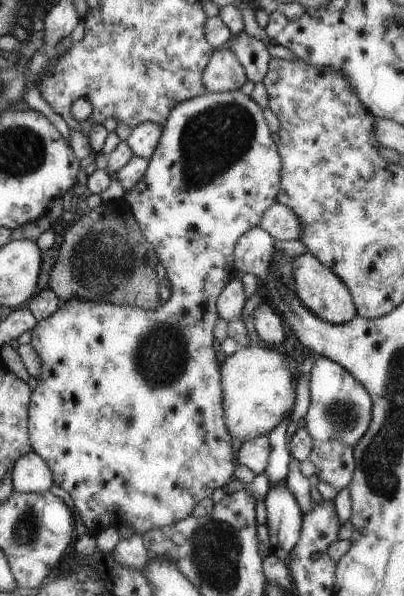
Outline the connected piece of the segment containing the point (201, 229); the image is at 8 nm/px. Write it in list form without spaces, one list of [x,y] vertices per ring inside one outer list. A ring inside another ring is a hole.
[[[229,91],[229,92],[216,92],[216,93],[205,93],[205,95],[199,95],[189,100],[183,101],[183,103],[177,103],[175,108],[171,111],[167,122],[164,124],[162,129],[161,138],[159,139],[155,153],[149,159],[149,164],[143,178],[131,189],[131,191],[125,191],[122,199],[127,203],[128,207],[131,209],[131,213],[134,216],[134,219],[139,223],[141,232],[147,241],[153,243],[155,252],[157,253],[160,262],[163,264],[165,271],[167,273],[167,278],[171,284],[171,297],[168,301],[163,302],[155,311],[145,311],[139,307],[131,306],[119,306],[116,304],[103,304],[91,301],[83,301],[81,299],[72,298],[69,301],[61,302],[59,308],[52,314],[49,315],[46,319],[39,320],[37,325],[33,327],[32,330],[32,343],[35,347],[36,353],[39,355],[39,375],[37,375],[38,385],[35,387],[31,395],[31,406],[30,406],[30,437],[31,437],[31,446],[32,452],[38,454],[51,469],[53,481],[56,485],[63,488],[71,498],[73,499],[73,510],[79,513],[81,520],[83,521],[87,531],[91,535],[97,535],[101,532],[106,531],[110,527],[131,527],[129,529],[133,530],[134,533],[139,533],[139,535],[145,535],[147,531],[151,529],[161,529],[161,527],[169,527],[169,525],[179,523],[183,519],[190,517],[193,513],[193,509],[197,506],[199,501],[202,501],[206,498],[211,498],[212,494],[216,489],[223,488],[227,482],[230,481],[231,477],[234,477],[235,471],[235,462],[236,455],[233,451],[233,443],[231,438],[231,433],[225,425],[225,407],[223,407],[223,387],[221,386],[221,364],[217,360],[215,349],[213,349],[213,343],[215,343],[215,337],[213,329],[215,328],[216,322],[219,319],[218,310],[216,307],[216,301],[218,296],[221,294],[223,287],[232,281],[235,277],[236,269],[234,267],[233,253],[235,245],[237,244],[237,239],[245,231],[249,231],[251,227],[259,226],[259,221],[263,217],[263,211],[269,209],[273,203],[277,202],[277,195],[279,194],[279,173],[281,173],[281,157],[279,155],[279,149],[275,144],[275,141],[271,139],[271,131],[267,126],[267,121],[263,115],[263,109],[253,101],[249,95],[245,95],[241,91]]]

